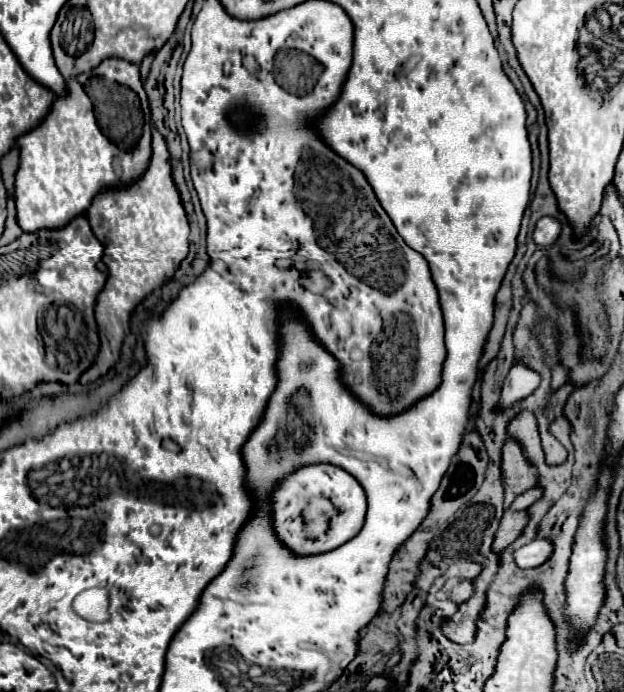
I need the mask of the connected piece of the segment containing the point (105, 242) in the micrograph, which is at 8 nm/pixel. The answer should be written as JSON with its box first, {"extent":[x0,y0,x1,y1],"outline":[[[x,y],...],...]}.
{"extent":[87,129,189,365],"outline":[[[153,129],[153,157],[147,173],[133,187],[99,193],[87,209],[87,219],[95,237],[105,247],[103,261],[109,269],[107,285],[97,297],[95,307],[95,319],[101,335],[101,353],[97,363],[113,365],[117,363],[123,341],[129,333],[133,309],[157,287],[167,283],[189,253],[189,221],[181,205],[179,191],[171,179],[165,139],[157,129]]]}

